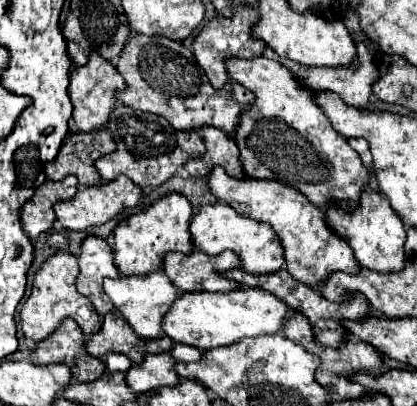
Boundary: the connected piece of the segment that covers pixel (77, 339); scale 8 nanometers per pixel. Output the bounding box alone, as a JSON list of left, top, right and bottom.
[31,319,105,381]

